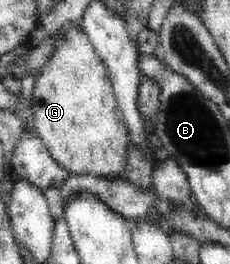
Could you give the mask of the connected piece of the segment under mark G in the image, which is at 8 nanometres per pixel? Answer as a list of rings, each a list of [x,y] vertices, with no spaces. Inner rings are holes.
[[[66,23],[65,28],[66,40],[38,69],[32,91],[36,132],[65,177],[89,174],[107,180],[123,178],[130,137],[108,76],[108,67],[85,31],[71,23]]]

